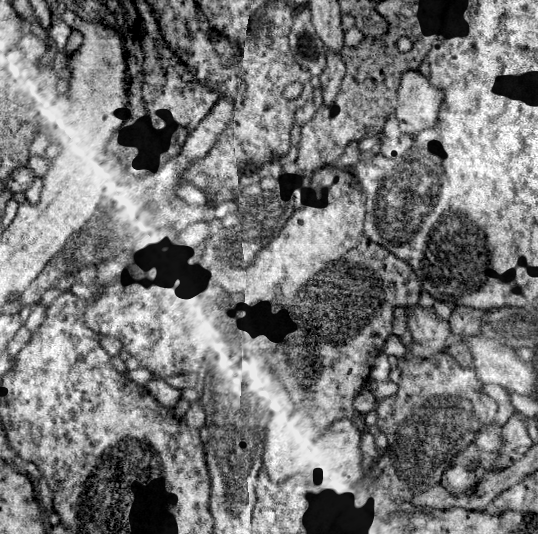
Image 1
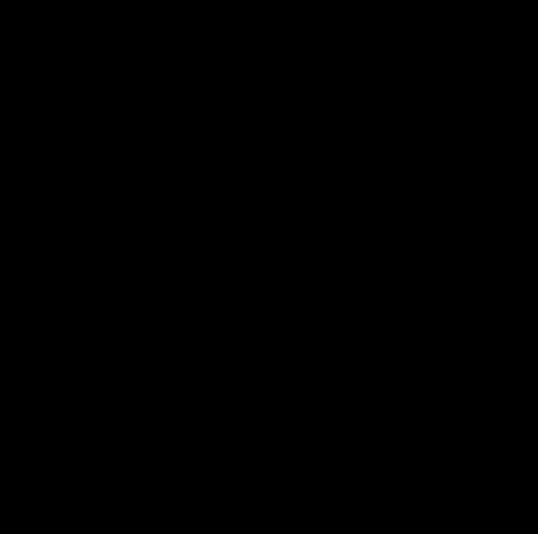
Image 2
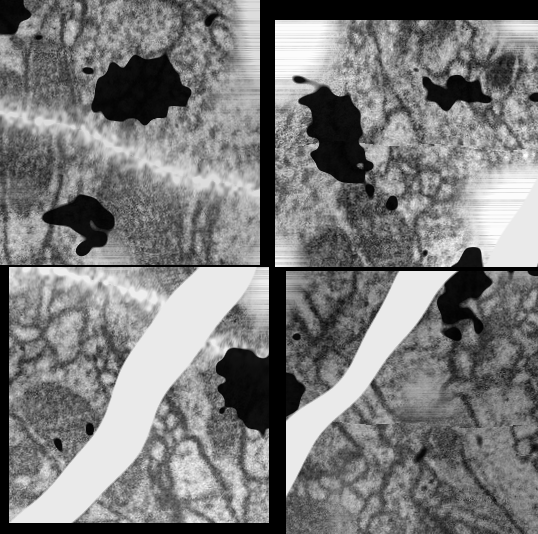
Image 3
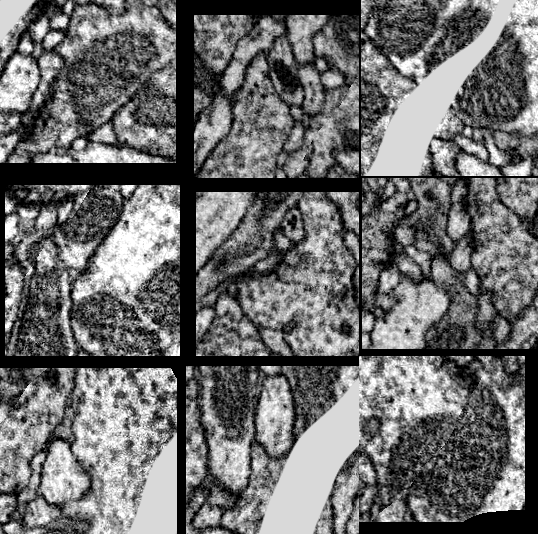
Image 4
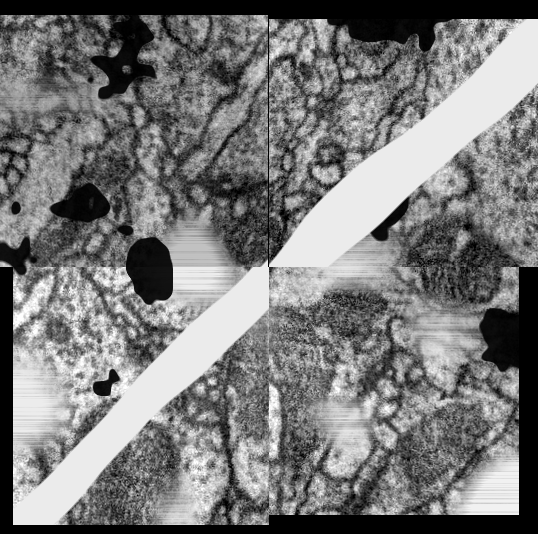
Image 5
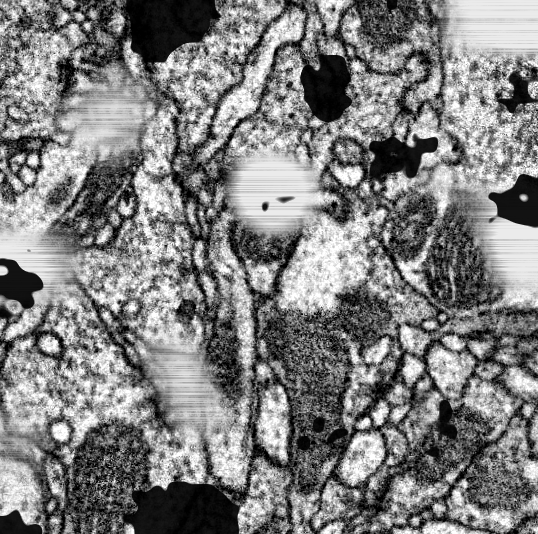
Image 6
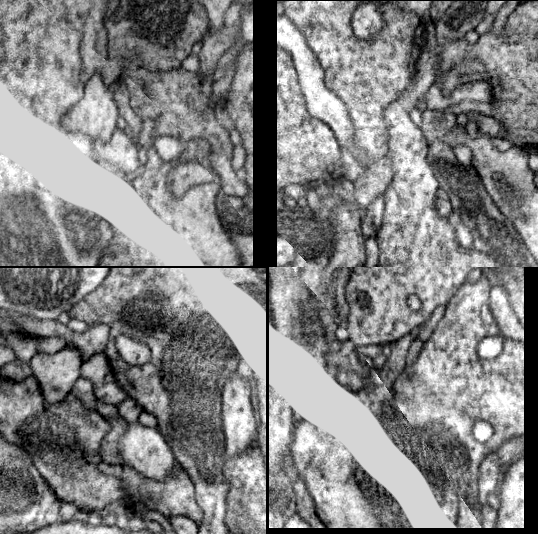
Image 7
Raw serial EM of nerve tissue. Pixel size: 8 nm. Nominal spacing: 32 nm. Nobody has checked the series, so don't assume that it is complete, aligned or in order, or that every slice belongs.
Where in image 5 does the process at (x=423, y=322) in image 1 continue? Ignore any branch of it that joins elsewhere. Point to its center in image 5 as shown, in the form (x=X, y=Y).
(x=442, y=363)

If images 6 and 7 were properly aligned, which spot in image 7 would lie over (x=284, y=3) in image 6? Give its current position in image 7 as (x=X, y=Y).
(x=284, y=6)

